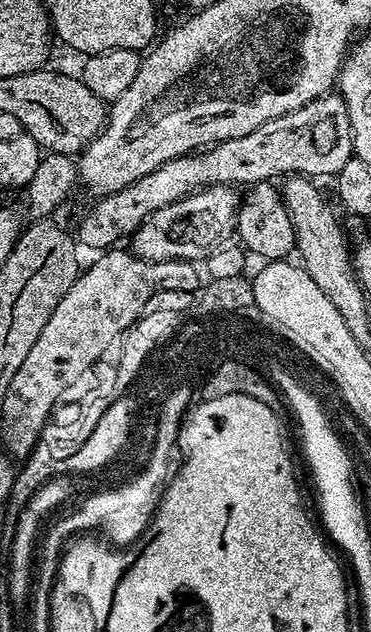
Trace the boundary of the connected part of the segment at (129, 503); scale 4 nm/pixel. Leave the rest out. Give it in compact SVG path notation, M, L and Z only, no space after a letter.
M186 387L178 389L170 397L170 401L166 403L166 409L162 411L156 450L150 452L145 458L146 467L132 481L116 489L100 491L88 496L74 511L56 520L48 529L45 528L34 553L34 576L30 588L30 603L49 605L50 590L53 589L56 580L58 563L62 558L66 542L72 536L92 531L90 529L101 524L108 525L109 535L118 537L122 545L133 544L145 534L153 513L158 507L161 490L171 474L172 461L174 457L176 459L178 453L178 433L193 399L193 392Z

